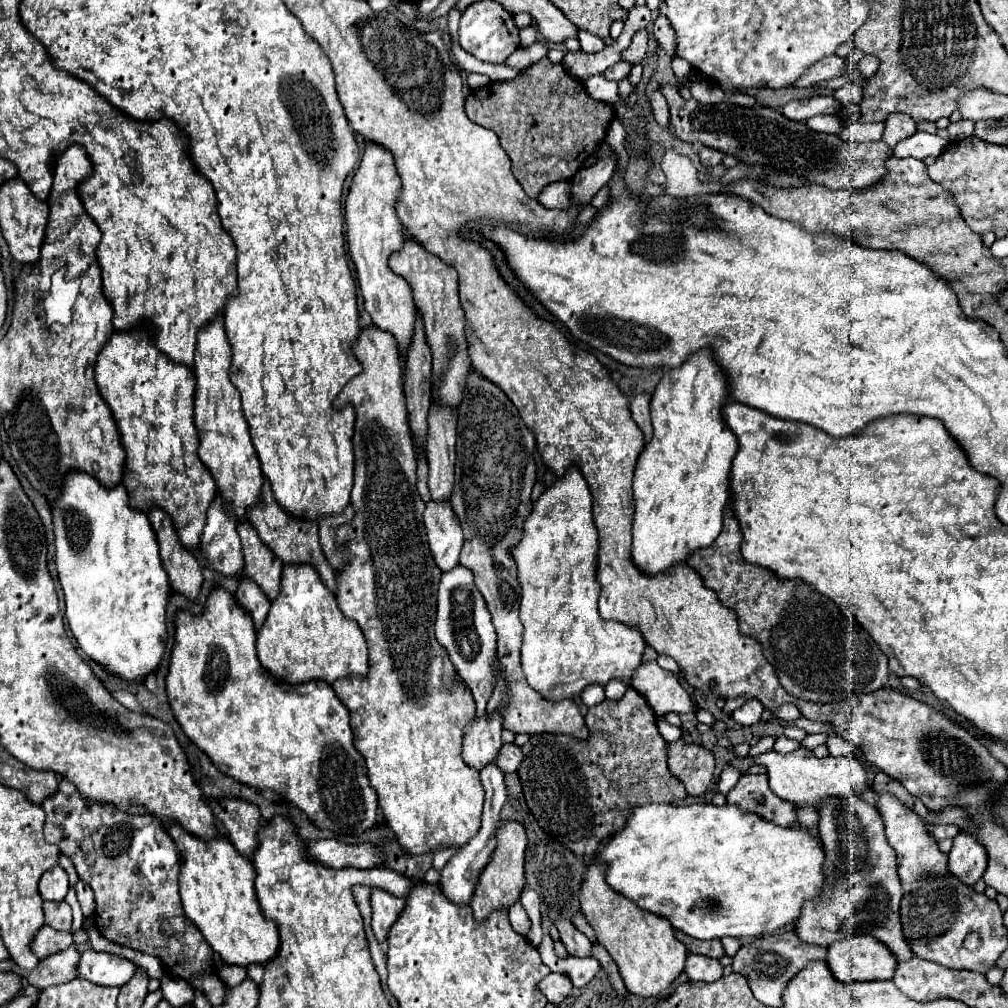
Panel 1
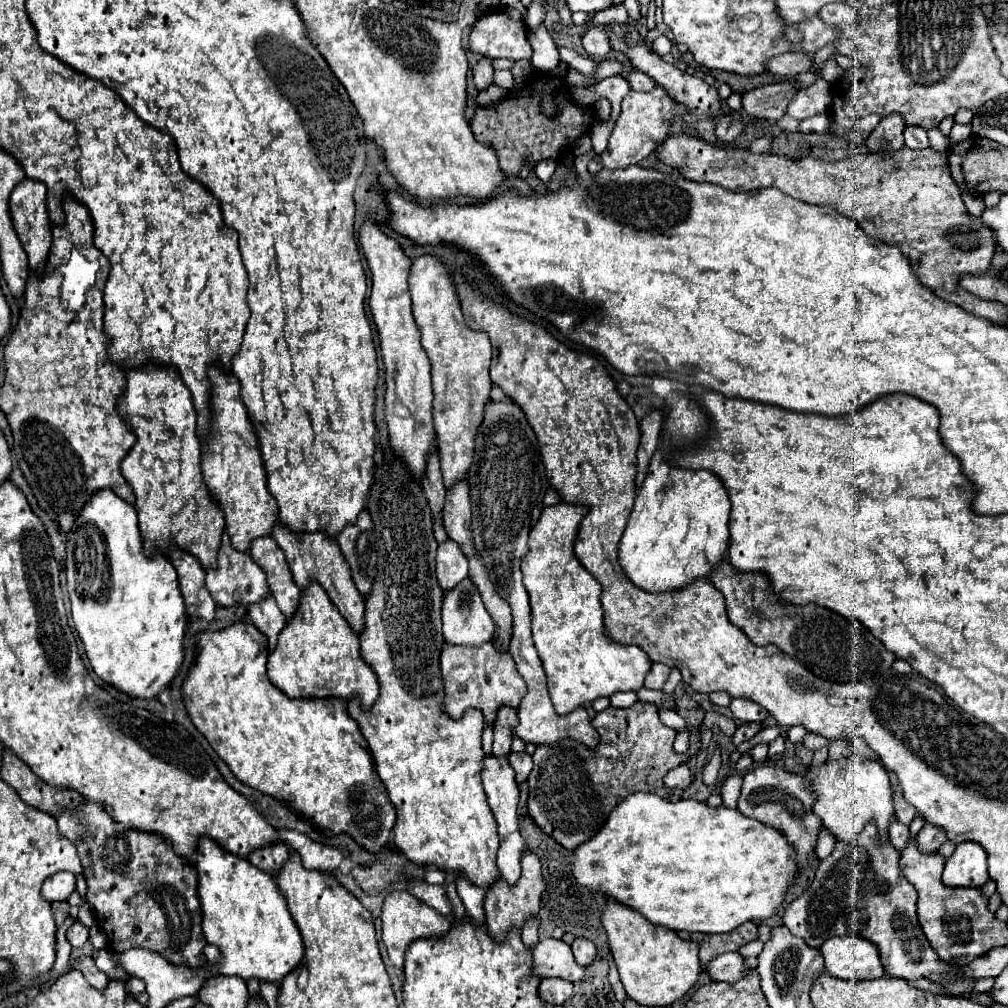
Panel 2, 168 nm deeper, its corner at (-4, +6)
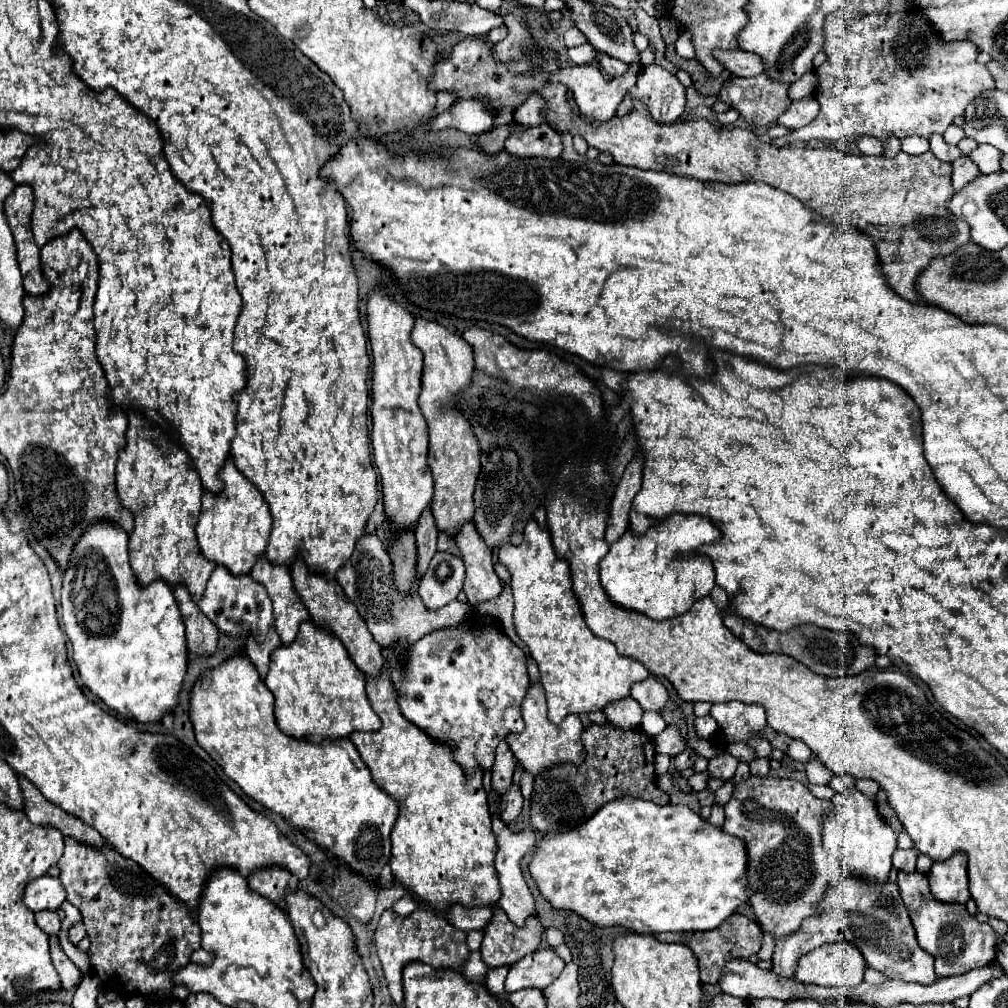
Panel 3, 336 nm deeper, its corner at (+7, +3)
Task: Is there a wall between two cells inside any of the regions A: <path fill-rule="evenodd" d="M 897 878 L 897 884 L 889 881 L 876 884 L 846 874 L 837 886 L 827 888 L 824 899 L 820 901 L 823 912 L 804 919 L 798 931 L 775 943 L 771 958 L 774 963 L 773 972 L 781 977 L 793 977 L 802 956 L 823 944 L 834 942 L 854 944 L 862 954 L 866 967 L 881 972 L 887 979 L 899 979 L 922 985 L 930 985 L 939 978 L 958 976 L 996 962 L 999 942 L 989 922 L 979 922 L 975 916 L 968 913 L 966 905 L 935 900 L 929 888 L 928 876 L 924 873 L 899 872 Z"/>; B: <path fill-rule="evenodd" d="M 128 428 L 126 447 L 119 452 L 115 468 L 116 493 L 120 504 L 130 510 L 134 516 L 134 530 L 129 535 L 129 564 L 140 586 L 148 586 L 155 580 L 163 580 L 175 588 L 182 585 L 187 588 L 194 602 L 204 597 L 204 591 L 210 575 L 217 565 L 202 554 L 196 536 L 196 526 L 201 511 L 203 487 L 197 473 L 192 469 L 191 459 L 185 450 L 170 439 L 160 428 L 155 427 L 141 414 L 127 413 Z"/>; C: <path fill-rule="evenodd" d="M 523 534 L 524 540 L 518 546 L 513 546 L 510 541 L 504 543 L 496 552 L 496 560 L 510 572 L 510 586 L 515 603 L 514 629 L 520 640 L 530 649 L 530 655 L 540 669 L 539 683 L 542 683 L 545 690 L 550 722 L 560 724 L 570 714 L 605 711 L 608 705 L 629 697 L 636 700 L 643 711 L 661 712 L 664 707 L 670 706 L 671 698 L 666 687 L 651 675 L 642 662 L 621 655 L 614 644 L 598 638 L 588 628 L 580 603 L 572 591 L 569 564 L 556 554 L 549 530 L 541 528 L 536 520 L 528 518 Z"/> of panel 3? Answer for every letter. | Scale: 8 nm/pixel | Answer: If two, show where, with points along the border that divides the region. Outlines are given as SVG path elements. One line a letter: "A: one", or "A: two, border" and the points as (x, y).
A: two, border (897, 884), (899, 896), (914, 930), (915, 940), (934, 959), (933, 972), (937, 978)
B: one
C: two, border (651, 675), (636, 682), (630, 688), (631, 696)

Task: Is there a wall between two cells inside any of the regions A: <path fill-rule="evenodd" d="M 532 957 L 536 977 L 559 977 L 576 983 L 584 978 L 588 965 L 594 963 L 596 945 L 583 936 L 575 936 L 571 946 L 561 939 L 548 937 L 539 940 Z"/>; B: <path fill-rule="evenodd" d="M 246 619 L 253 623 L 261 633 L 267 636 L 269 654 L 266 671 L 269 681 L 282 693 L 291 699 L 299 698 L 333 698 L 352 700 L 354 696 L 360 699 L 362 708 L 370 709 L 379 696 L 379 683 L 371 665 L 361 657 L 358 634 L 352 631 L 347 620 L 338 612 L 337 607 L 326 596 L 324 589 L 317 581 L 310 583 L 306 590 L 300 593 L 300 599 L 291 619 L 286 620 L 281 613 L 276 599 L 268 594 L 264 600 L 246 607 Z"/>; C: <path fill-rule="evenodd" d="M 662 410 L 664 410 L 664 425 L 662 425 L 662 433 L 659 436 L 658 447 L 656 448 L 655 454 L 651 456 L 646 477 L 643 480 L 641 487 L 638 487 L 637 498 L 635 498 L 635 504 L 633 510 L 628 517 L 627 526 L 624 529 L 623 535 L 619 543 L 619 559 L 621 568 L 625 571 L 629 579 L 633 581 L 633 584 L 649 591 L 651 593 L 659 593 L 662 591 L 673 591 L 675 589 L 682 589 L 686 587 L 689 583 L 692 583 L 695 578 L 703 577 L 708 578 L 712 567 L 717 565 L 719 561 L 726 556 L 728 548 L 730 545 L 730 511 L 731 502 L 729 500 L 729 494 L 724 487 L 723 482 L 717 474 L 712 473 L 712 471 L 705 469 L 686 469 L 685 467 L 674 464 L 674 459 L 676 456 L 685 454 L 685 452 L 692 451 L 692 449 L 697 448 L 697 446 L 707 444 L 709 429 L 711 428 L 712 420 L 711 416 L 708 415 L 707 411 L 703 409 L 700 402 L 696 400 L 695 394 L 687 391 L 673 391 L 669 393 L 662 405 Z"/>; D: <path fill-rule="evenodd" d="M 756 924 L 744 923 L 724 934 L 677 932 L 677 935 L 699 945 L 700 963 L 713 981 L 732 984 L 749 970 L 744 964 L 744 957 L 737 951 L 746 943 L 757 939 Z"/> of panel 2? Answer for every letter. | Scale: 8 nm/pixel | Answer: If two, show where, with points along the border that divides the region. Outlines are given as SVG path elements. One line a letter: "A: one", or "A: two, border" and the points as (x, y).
A: two, border (571, 946), (570, 949), (574, 960), (578, 964), (587, 966)
B: two, border (286, 620), (278, 632), (276, 643), (271, 650)
C: one
D: two, border (736, 952), (723, 952), (703, 966)

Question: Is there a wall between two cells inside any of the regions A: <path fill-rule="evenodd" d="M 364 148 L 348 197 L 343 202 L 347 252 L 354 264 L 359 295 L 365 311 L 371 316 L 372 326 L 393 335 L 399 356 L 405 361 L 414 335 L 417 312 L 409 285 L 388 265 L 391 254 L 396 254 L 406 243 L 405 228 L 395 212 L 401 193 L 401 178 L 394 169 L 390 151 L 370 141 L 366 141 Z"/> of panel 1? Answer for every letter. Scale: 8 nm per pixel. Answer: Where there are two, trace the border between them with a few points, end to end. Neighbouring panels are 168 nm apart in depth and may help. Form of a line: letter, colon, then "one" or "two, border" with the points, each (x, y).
A: one

